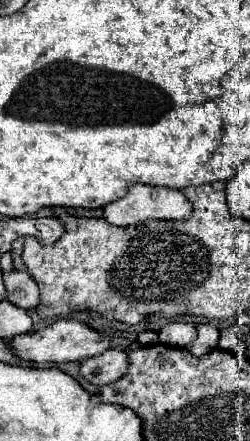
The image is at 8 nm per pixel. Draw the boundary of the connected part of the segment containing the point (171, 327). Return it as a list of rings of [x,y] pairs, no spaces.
[[[172,322],[158,332],[160,342],[164,342],[168,346],[180,346],[180,348],[190,344],[190,340],[194,340],[194,336],[196,336],[196,326],[186,324],[186,322]]]

